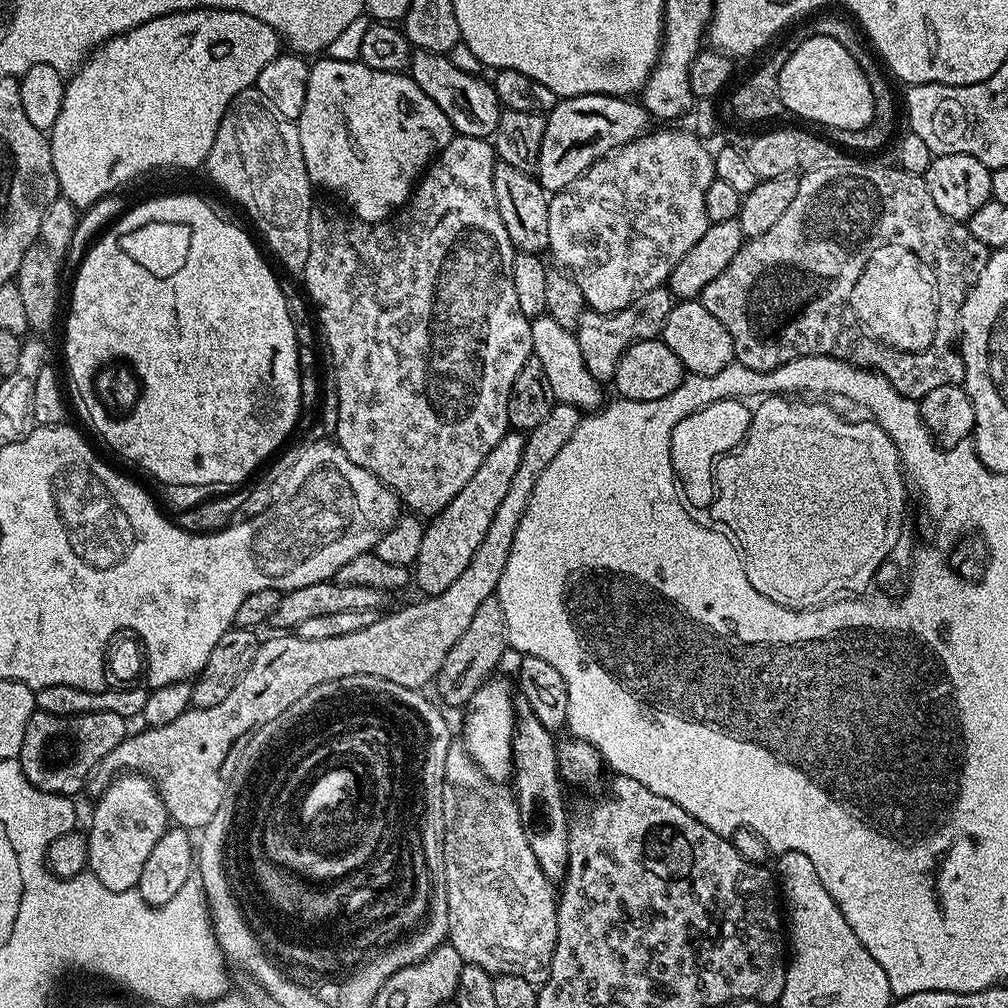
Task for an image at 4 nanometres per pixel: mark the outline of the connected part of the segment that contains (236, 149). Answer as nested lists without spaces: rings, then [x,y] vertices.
[[[254,86],[247,88],[242,96],[243,98],[232,101],[218,126],[218,134],[214,134],[214,146],[210,146],[206,169],[212,175],[213,182],[238,207],[244,208],[245,214],[256,223],[257,230],[268,243],[267,251],[272,251],[280,259],[282,267],[289,268],[296,274],[303,273],[306,258],[310,258],[310,210],[314,203],[314,185],[308,177],[306,162],[302,158],[300,129],[293,121],[279,116],[261,102],[260,92]]]

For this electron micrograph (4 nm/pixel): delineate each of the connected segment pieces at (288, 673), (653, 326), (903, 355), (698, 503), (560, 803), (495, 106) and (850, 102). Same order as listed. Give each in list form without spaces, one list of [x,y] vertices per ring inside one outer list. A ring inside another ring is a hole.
[[[553,403],[550,414],[546,414],[543,422],[538,422],[538,426],[534,426],[531,432],[525,435],[522,462],[518,462],[518,471],[514,474],[514,478],[510,478],[510,490],[506,490],[502,502],[498,502],[498,510],[490,521],[490,530],[486,530],[486,538],[482,538],[482,546],[478,546],[474,558],[470,558],[470,566],[466,566],[466,570],[462,570],[462,574],[458,574],[457,580],[447,590],[442,590],[442,594],[424,596],[417,604],[408,604],[405,608],[390,613],[389,616],[381,615],[373,625],[366,626],[366,630],[357,630],[354,634],[341,634],[339,638],[307,639],[298,638],[294,634],[272,634],[276,636],[261,643],[258,654],[254,654],[254,662],[250,662],[250,670],[246,670],[246,674],[238,678],[238,686],[234,686],[234,690],[230,690],[230,694],[226,694],[226,698],[222,698],[218,706],[191,707],[166,726],[145,727],[144,732],[133,731],[125,740],[118,742],[118,746],[114,746],[114,750],[110,750],[106,758],[102,758],[95,772],[89,776],[86,785],[87,795],[92,795],[92,798],[100,797],[117,776],[125,774],[147,776],[156,785],[156,791],[159,792],[168,811],[169,821],[173,825],[185,830],[193,830],[192,828],[203,830],[210,822],[210,818],[214,818],[218,806],[222,806],[222,798],[226,791],[226,776],[224,778],[220,771],[223,770],[232,747],[236,743],[239,745],[256,729],[267,726],[271,720],[287,713],[290,706],[294,706],[298,698],[310,694],[314,686],[362,674],[370,674],[370,678],[386,678],[390,682],[398,682],[398,686],[417,690],[423,689],[425,687],[423,684],[431,685],[439,674],[439,668],[446,661],[446,656],[458,642],[458,638],[466,633],[466,628],[473,621],[478,606],[486,599],[495,597],[498,578],[502,578],[502,570],[506,570],[506,558],[510,558],[510,546],[514,546],[514,534],[518,530],[522,514],[526,514],[530,494],[542,470],[546,470],[546,466],[550,466],[550,461],[558,454],[558,450],[562,450],[562,446],[570,442],[570,434],[578,430],[581,419],[582,413],[579,408],[569,404]]]
[[[661,286],[642,294],[642,298],[617,312],[586,310],[580,315],[574,329],[578,350],[582,350],[582,362],[586,362],[586,370],[590,370],[590,374],[594,374],[594,378],[598,381],[611,381],[616,375],[616,367],[626,349],[643,340],[655,340],[663,333],[664,323],[673,303],[672,293],[667,287]]]
[[[862,162],[859,168],[822,167],[803,173],[798,182],[798,194],[794,194],[794,202],[786,206],[782,218],[778,218],[766,234],[745,239],[738,254],[730,258],[730,266],[701,290],[700,303],[722,322],[722,326],[726,326],[726,334],[730,334],[730,342],[734,342],[735,363],[750,366],[750,370],[769,372],[794,358],[833,356],[860,368],[880,372],[898,394],[917,402],[938,386],[963,385],[964,359],[960,357],[958,343],[960,307],[978,274],[982,274],[990,250],[970,234],[967,223],[951,220],[934,206],[934,198],[930,198],[923,176],[904,172],[898,166],[891,167]],[[890,242],[898,242],[898,246],[912,248],[923,256],[936,256],[936,276],[940,277],[936,280],[936,288],[940,288],[940,292],[936,292],[936,296],[940,296],[939,331],[935,345],[921,352],[899,352],[876,340],[860,344],[860,340],[852,336],[848,288],[852,288],[852,280],[856,280],[856,272],[860,272],[860,264],[864,264],[870,246]]]
[[[732,399],[722,400],[707,404],[702,410],[687,415],[674,426],[670,438],[671,464],[675,470],[681,497],[691,509],[698,512],[706,510],[706,502],[710,500],[710,456],[720,453],[720,450],[726,450],[743,435],[745,425],[752,422],[751,411],[750,406],[744,403]]]
[[[517,695],[512,701],[516,724],[512,728],[512,774],[516,805],[522,818],[522,826],[526,830],[526,838],[530,842],[530,850],[534,850],[534,858],[538,858],[538,866],[542,866],[542,874],[553,882],[563,881],[568,869],[568,829],[570,816],[564,809],[564,790],[558,765],[558,740],[555,740],[553,729],[542,726],[530,710],[530,702]]]
[[[419,50],[412,53],[411,72],[411,83],[415,87],[420,88],[422,94],[426,94],[426,98],[430,98],[430,102],[434,102],[434,106],[438,106],[438,110],[442,110],[442,114],[446,114],[446,118],[450,118],[453,129],[459,135],[482,136],[485,138],[495,137],[502,109],[491,83],[487,79],[483,80],[483,75],[471,76],[466,74],[466,70],[458,70],[458,66],[454,66],[454,62],[450,62],[447,55],[438,52],[421,52]]]
[[[814,37],[802,43],[786,60],[777,80],[785,109],[804,120],[851,134],[865,128],[874,118],[874,97],[868,77],[859,69],[849,50],[834,38]]]

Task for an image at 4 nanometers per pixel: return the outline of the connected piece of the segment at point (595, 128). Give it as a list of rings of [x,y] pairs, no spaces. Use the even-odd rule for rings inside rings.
[[[590,94],[561,99],[550,114],[550,146],[540,151],[534,175],[549,194],[569,188],[594,162],[614,149],[637,140],[650,128],[643,103],[622,96]]]

